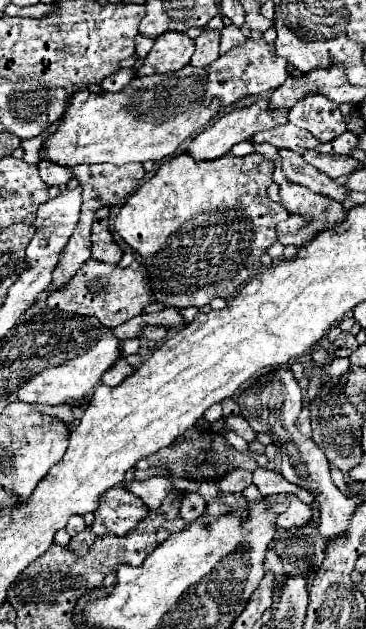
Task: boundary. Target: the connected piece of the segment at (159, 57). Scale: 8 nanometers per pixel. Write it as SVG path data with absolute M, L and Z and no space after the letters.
M169 31L155 39L151 53L145 57L143 65L135 69L137 77L155 75L155 73L173 73L189 65L193 55L193 41L185 33Z

